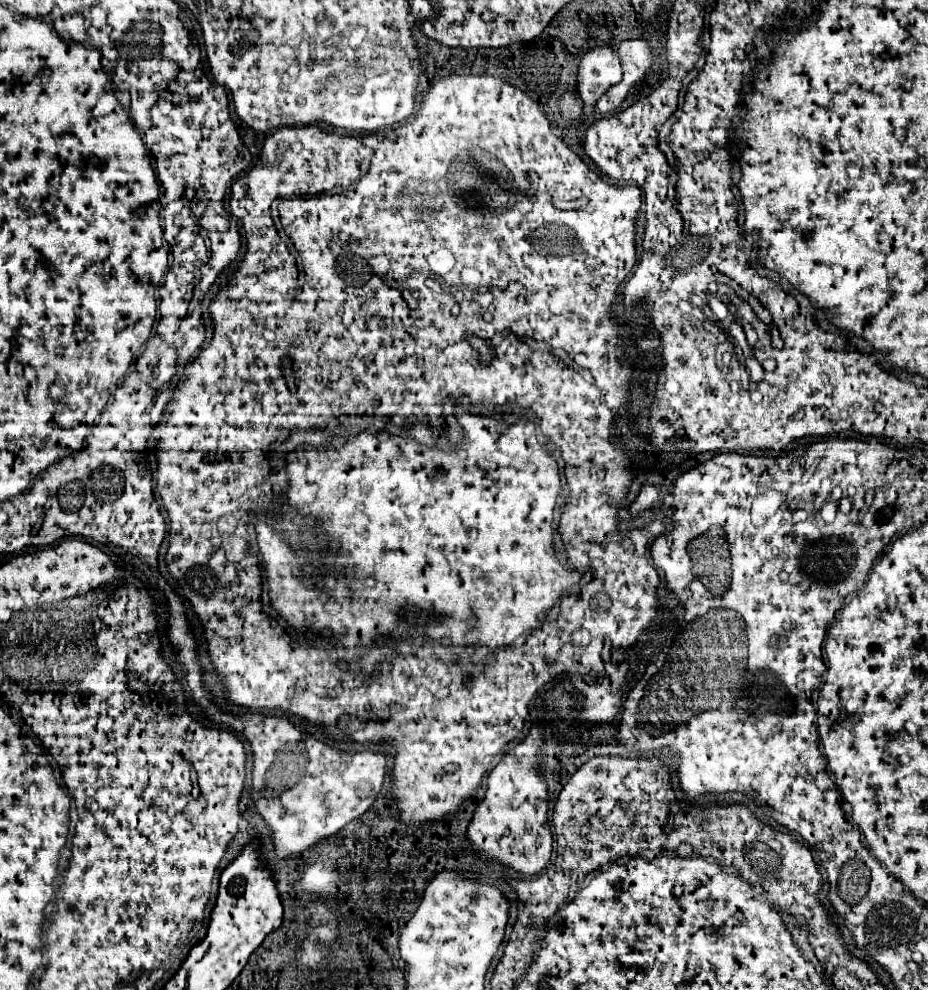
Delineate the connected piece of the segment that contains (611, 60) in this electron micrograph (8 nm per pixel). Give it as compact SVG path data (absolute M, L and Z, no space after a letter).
M596 47L586 53L578 67L578 93L586 107L594 107L604 91L622 79L620 59L610 47Z

